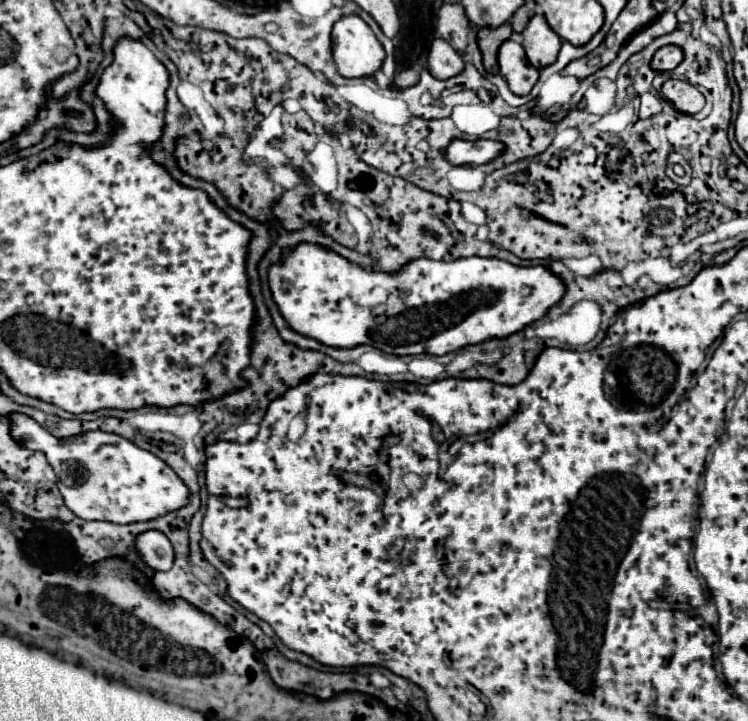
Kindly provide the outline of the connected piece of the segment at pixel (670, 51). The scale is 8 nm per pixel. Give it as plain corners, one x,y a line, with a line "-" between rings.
667,45
655,53
651,65
657,71
673,71
681,61
683,61
683,49
679,49
677,45

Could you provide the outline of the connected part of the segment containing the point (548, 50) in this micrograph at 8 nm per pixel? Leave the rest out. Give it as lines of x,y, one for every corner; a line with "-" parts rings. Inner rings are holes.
535,15
529,25
525,27
523,36
521,33
513,32
510,39
522,43
527,59
533,67
543,69
551,63
557,61
559,49
561,49
561,39
559,35
547,25
543,15

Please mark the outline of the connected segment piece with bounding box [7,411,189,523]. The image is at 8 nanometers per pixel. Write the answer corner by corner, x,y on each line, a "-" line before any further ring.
13,411
7,417
11,437
17,443
47,455
49,465
55,469
65,505
81,519
135,523
161,517
171,509
187,505
189,489
183,485
177,473
159,457
139,449
135,443
117,433
111,435
105,431
85,431
59,441
25,413

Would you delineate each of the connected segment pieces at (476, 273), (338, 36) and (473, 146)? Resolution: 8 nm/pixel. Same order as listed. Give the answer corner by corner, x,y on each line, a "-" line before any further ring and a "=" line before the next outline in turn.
299,243
267,273
273,299
289,329
329,347
373,345
389,355
445,355
493,337
509,337
545,317
565,293
561,279
541,265
517,267
487,257
461,257
455,261
419,257
405,263
397,273
385,273
359,267
317,243
=
357,15
341,17
333,25
333,59
343,77
371,77
383,65
383,45
=
451,139
449,145
443,149
445,159
451,165
483,165
491,161
499,153
499,141
491,139
477,139
477,141
463,141
463,139

